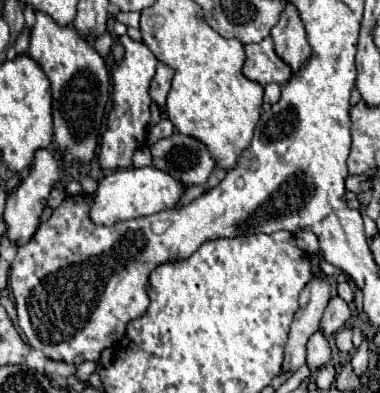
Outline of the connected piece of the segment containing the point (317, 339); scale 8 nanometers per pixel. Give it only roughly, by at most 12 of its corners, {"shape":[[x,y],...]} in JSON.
{"shape":[[321,332],[307,342],[307,366],[321,368],[331,360],[331,348]]}

